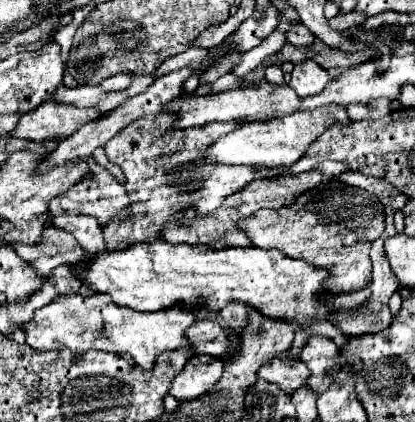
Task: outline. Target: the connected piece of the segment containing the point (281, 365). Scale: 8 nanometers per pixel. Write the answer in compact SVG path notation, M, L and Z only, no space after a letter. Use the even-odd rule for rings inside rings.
M274 358L258 372L258 378L278 384L286 394L292 394L292 390L298 390L300 386L304 386L308 376L310 376L310 370L298 358Z

